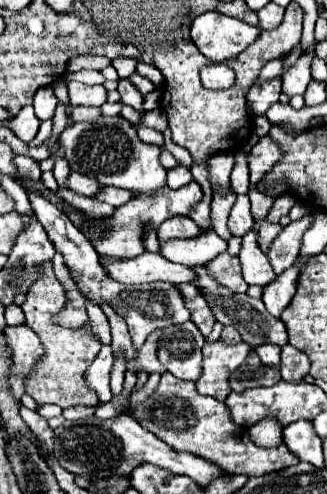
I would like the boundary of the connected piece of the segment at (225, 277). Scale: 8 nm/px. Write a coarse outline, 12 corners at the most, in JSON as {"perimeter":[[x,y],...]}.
{"perimeter":[[239,257],[209,261],[209,275],[233,293],[245,293]]}

